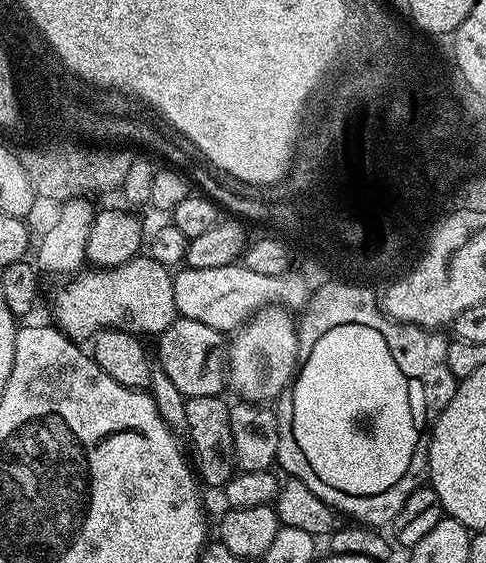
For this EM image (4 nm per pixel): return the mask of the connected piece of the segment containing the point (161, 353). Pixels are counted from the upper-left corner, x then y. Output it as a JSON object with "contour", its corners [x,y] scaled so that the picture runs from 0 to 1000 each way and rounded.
{"contour":[[[366,561],[352,581],[344,581],[344,588],[327,593],[321,606],[319,634],[327,650],[383,709],[409,702],[442,705],[457,696],[455,689],[465,689],[467,606],[459,593],[442,588],[442,581]]]}

